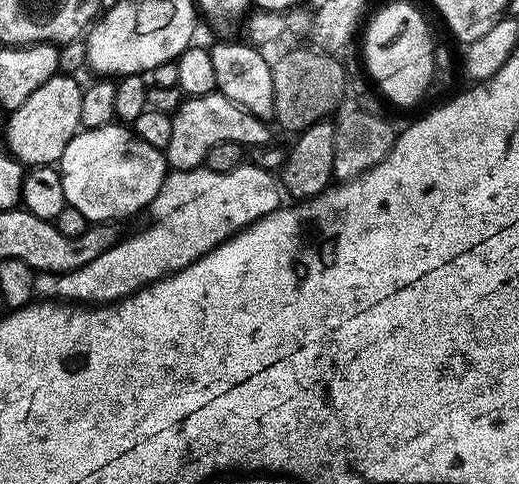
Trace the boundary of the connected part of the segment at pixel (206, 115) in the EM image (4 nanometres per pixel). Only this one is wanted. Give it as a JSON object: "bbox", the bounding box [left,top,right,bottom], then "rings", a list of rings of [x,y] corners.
{"bbox":[163,93,270,171],"rings":[[[220,93],[185,97],[181,106],[172,112],[172,117],[171,141],[163,150],[166,164],[174,171],[194,171],[202,166],[208,150],[220,142],[239,142],[249,149],[257,149],[270,142],[270,124],[266,120],[247,113]]]}

